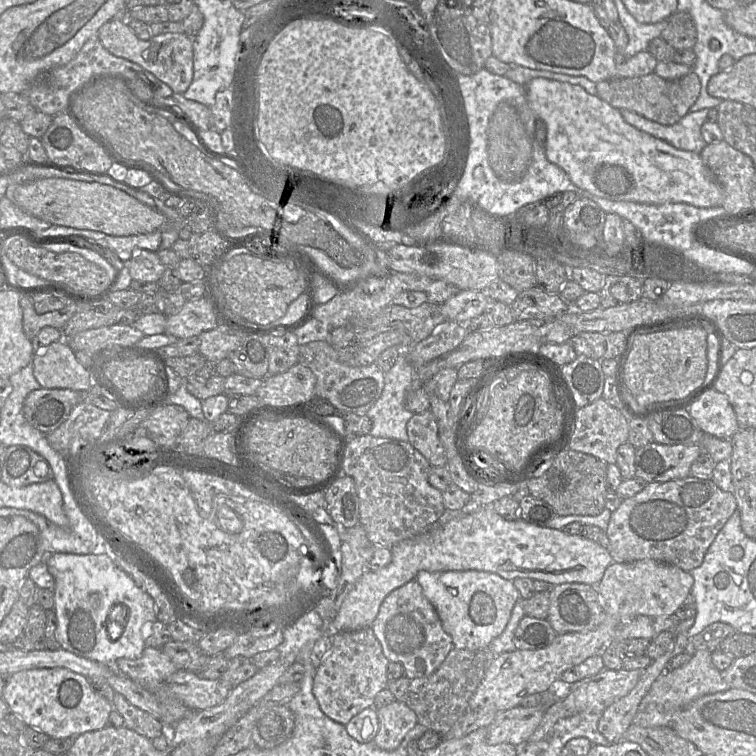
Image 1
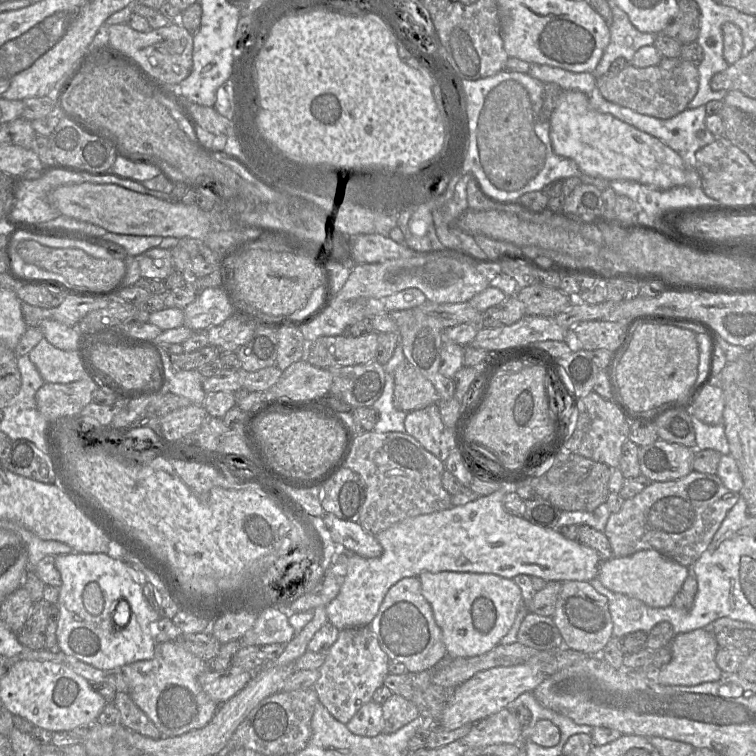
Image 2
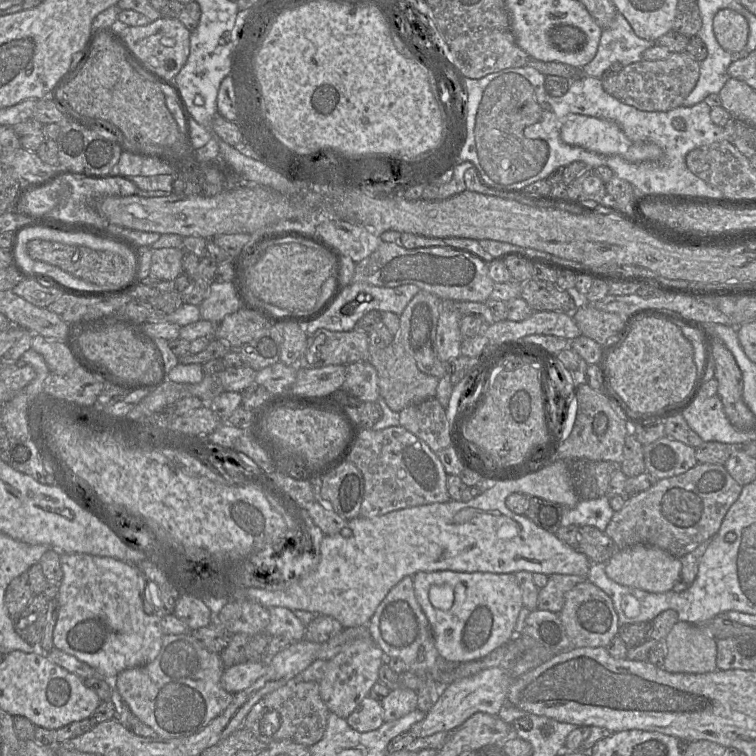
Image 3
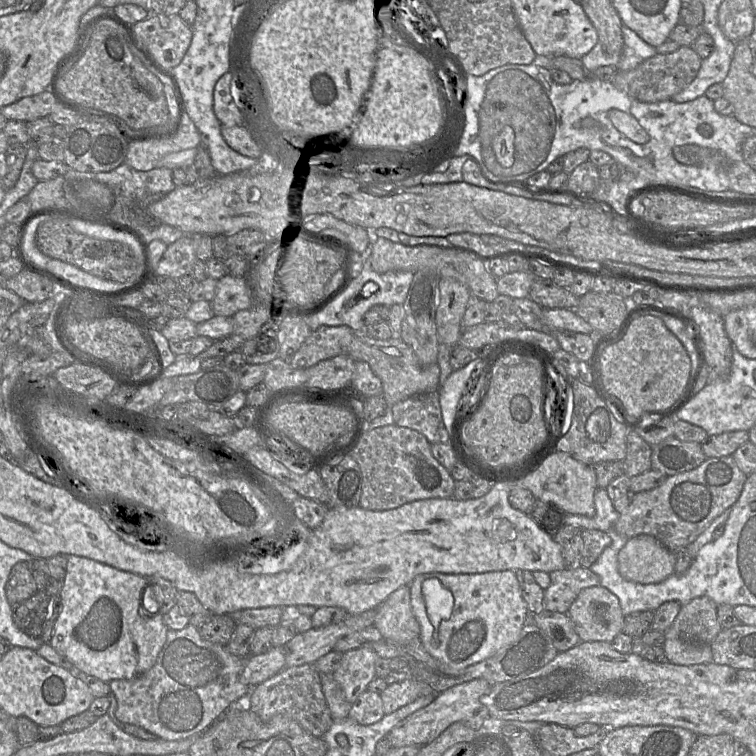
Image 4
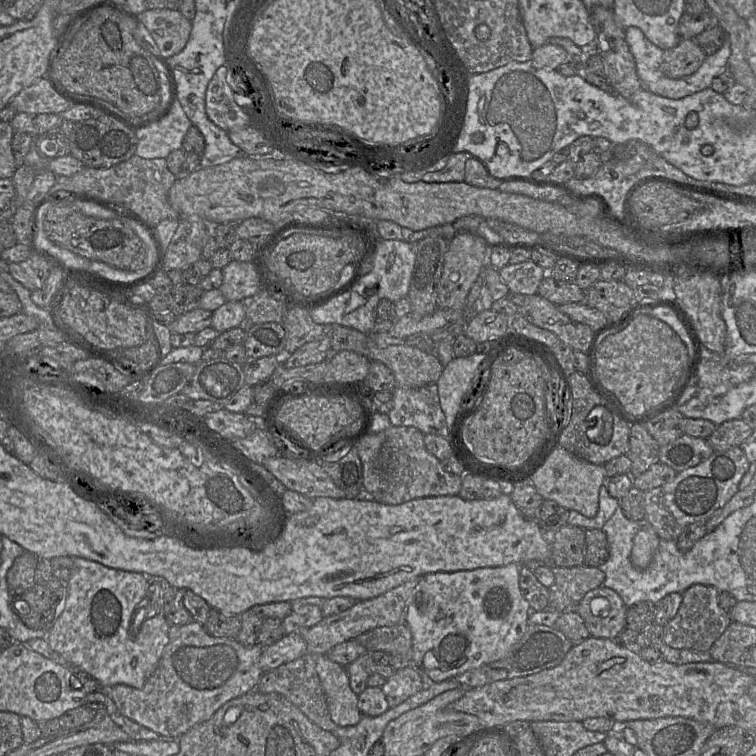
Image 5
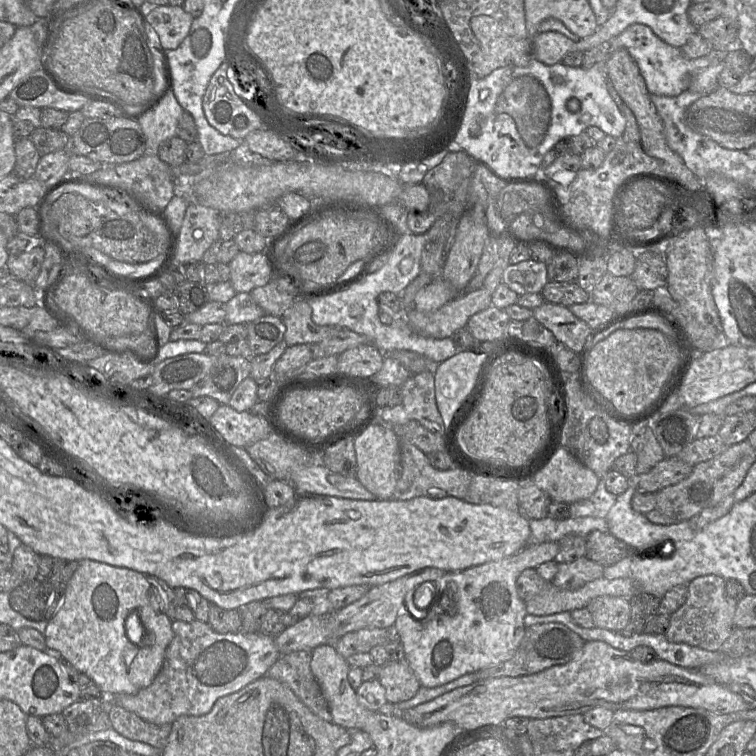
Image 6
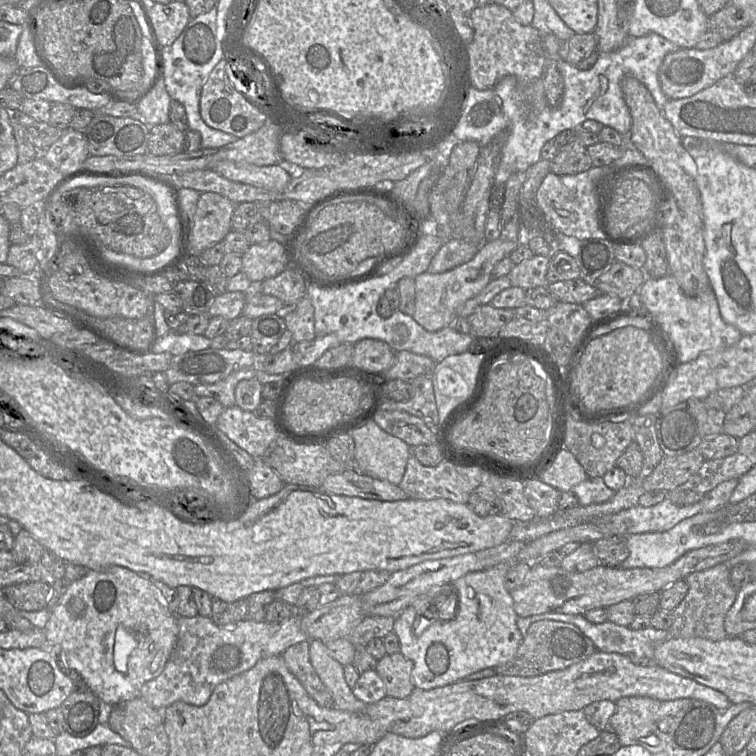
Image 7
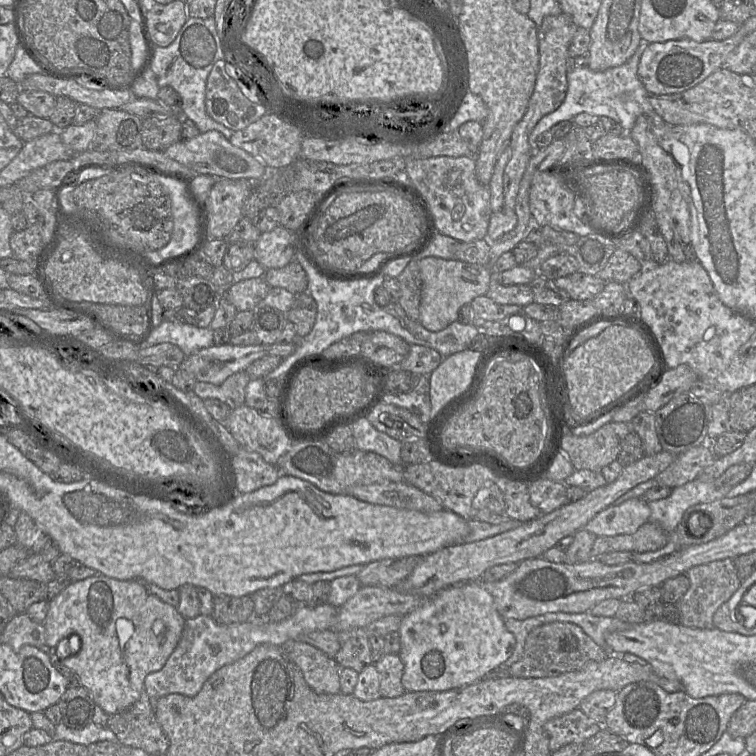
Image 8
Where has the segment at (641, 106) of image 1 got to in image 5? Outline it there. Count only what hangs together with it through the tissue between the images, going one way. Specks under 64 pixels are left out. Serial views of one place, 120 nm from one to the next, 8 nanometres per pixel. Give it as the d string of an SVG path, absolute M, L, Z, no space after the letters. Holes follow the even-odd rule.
M695 39L680 40L676 47L664 51L660 70L668 78L683 78L695 73L706 57Z

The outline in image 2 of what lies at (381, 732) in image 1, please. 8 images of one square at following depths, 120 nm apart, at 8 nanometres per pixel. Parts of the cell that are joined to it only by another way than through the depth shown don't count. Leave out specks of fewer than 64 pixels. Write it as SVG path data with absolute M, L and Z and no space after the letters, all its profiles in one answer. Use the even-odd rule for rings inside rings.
M393 694L381 707L384 734L398 731L420 715L413 702L397 694Z

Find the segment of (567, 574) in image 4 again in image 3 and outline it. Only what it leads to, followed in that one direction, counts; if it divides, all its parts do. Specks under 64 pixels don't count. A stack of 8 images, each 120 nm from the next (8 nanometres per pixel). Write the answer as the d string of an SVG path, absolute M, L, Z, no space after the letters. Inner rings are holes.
M552 574L543 588L539 588L537 608L559 613L565 602L565 594L576 584L587 580L585 576Z

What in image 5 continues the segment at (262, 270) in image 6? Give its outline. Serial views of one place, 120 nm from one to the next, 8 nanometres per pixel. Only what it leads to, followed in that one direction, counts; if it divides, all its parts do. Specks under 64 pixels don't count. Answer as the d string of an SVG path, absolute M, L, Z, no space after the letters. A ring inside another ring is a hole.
M231 260L223 269L220 291L226 301L242 301L260 291L258 275L251 262Z

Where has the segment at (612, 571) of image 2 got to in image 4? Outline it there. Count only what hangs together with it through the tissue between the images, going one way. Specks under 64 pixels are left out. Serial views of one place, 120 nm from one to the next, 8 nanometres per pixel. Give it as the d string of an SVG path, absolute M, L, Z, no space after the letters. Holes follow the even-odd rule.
M651 535L628 539L618 553L620 575L640 584L659 583L675 573L675 552Z

